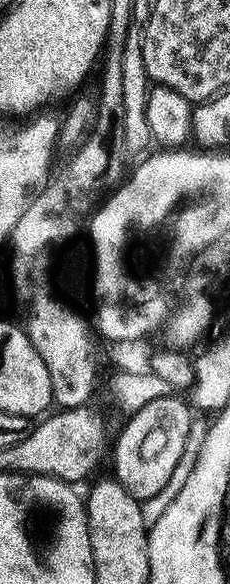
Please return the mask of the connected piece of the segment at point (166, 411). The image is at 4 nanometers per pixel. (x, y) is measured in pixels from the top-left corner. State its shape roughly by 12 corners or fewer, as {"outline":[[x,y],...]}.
{"outline":[[161,397],[131,415],[115,477],[155,499],[183,460],[191,405]]}

